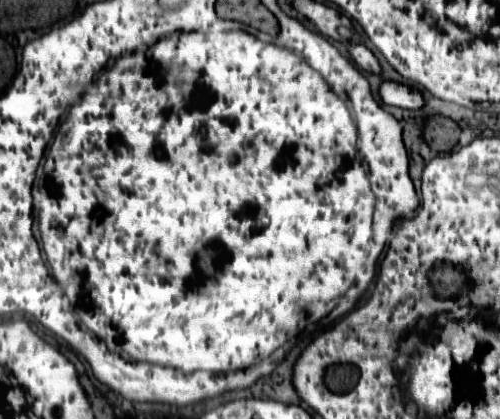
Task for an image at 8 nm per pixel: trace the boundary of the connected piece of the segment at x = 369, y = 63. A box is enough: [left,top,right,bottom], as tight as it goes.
[349,45,381,75]

